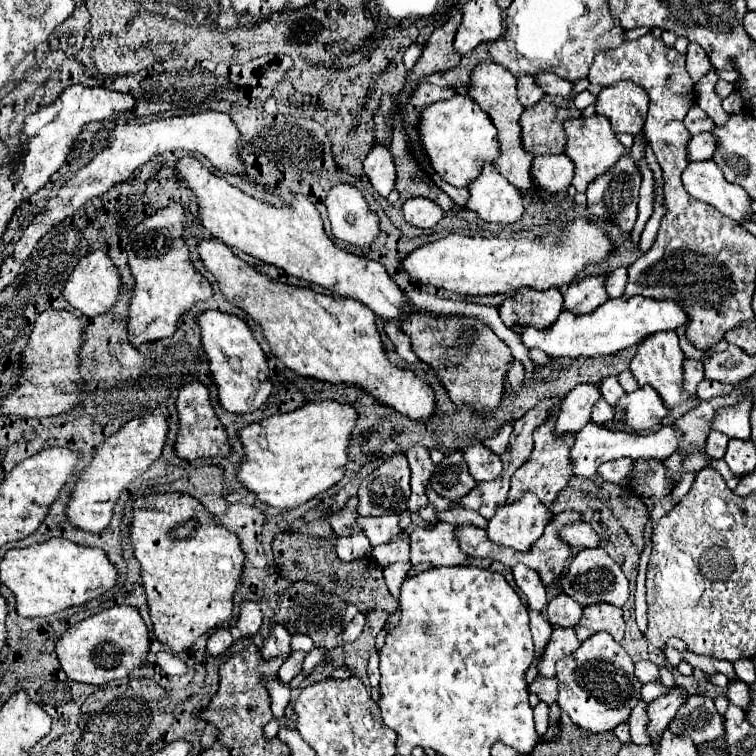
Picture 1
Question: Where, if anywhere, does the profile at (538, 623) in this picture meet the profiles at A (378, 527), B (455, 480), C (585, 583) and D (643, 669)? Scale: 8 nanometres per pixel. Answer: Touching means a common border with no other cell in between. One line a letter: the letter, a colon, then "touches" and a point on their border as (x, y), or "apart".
A: apart
B: apart
C: apart
D: apart

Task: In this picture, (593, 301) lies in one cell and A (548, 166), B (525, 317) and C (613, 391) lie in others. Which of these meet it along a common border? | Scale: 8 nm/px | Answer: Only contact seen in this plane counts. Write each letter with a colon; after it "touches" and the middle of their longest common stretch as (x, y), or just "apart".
A: apart
B: touches (562, 299)
C: apart

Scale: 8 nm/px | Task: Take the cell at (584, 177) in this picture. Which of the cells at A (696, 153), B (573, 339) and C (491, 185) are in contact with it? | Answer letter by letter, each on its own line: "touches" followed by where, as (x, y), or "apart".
A: apart
B: apart
C: apart

